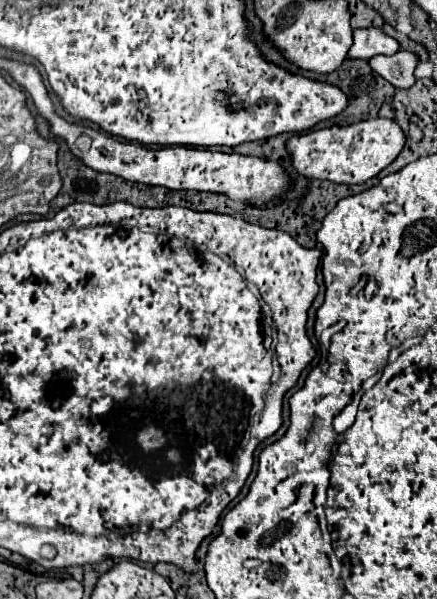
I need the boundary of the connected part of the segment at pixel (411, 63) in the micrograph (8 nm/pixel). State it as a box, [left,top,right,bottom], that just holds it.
[369,50,417,88]

